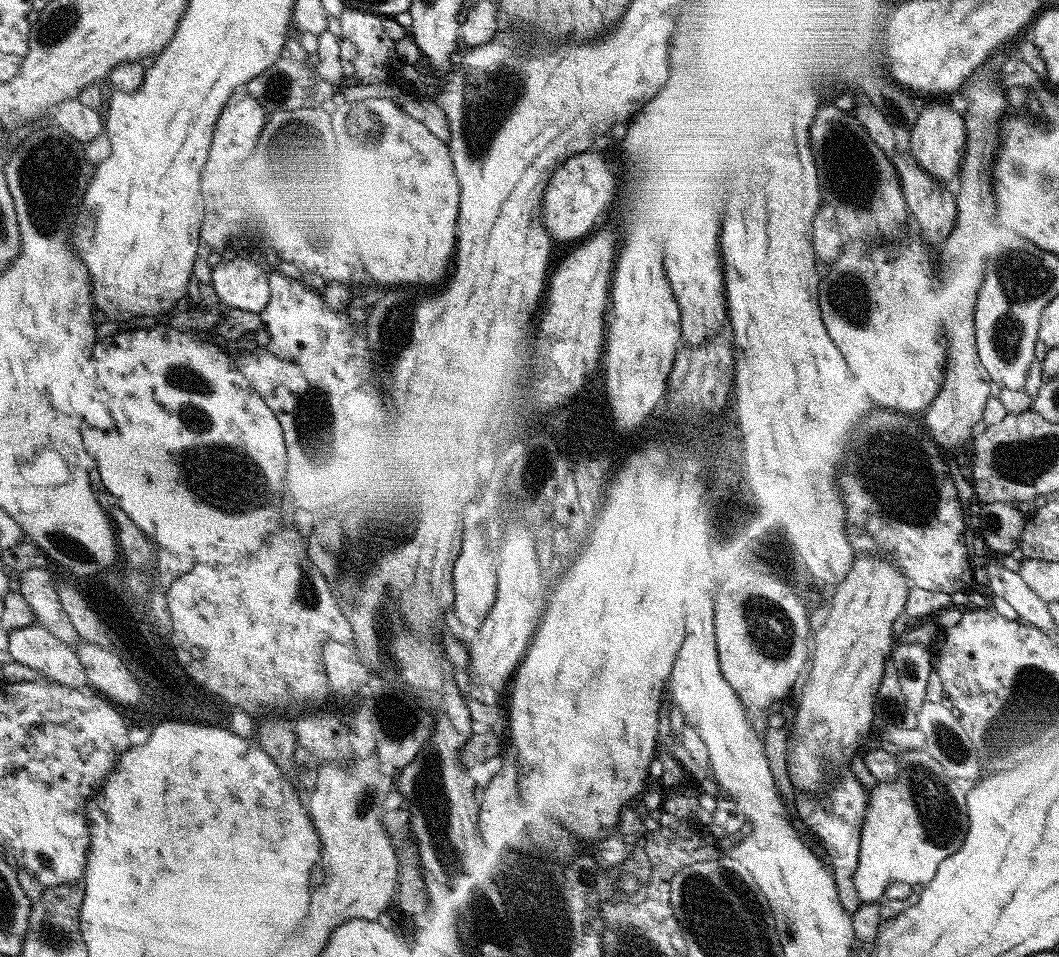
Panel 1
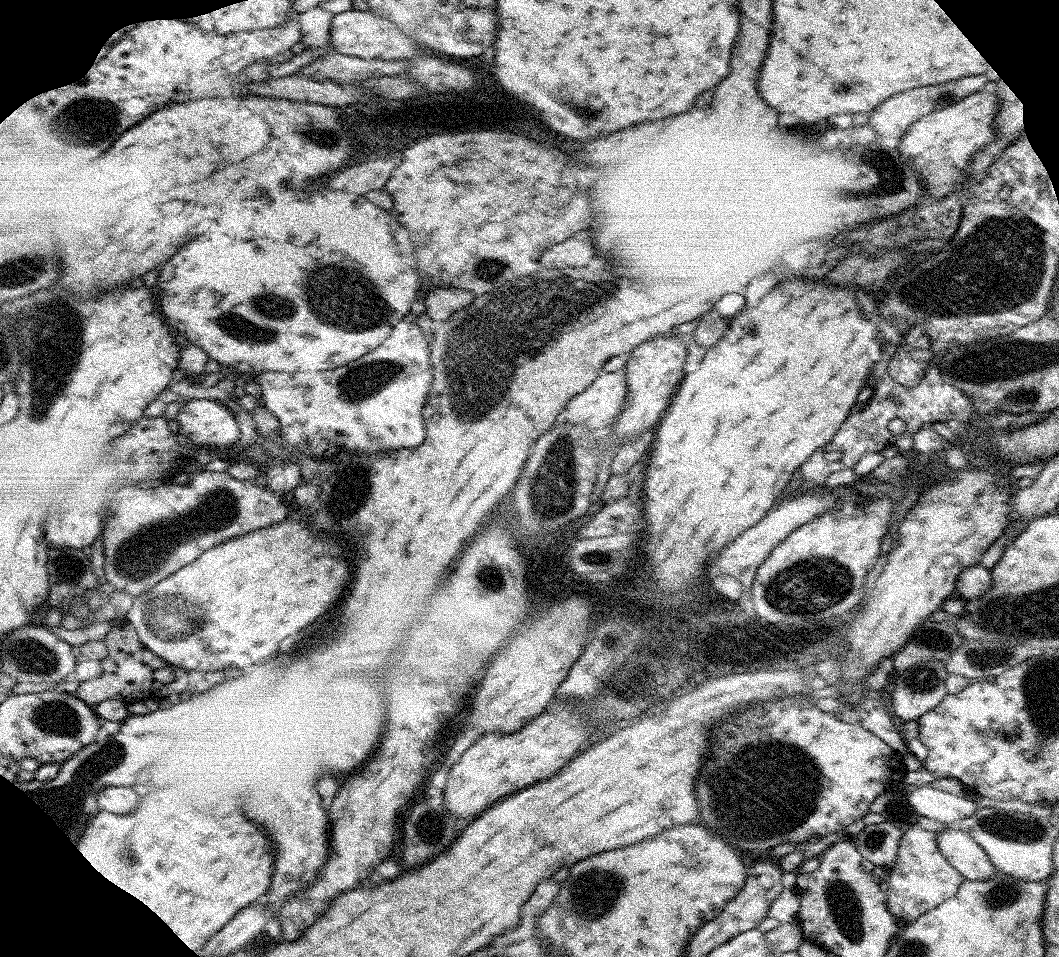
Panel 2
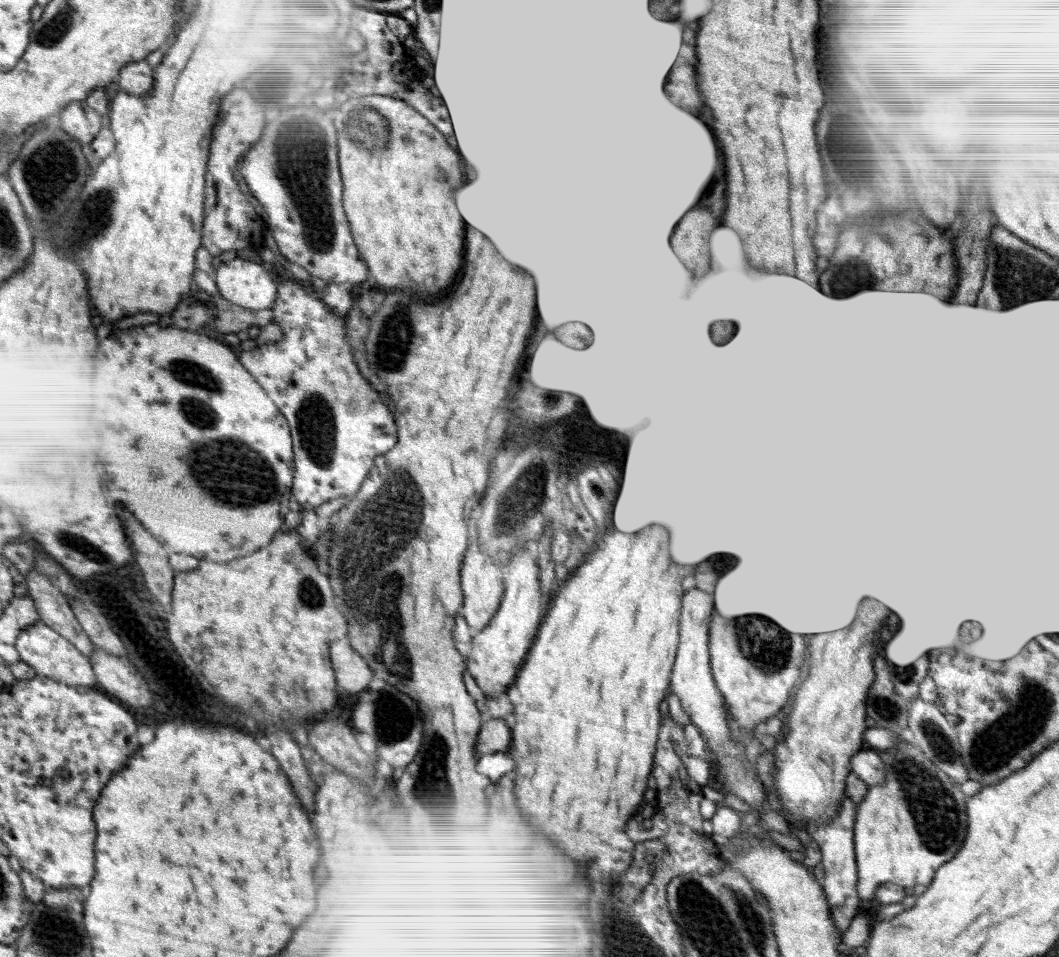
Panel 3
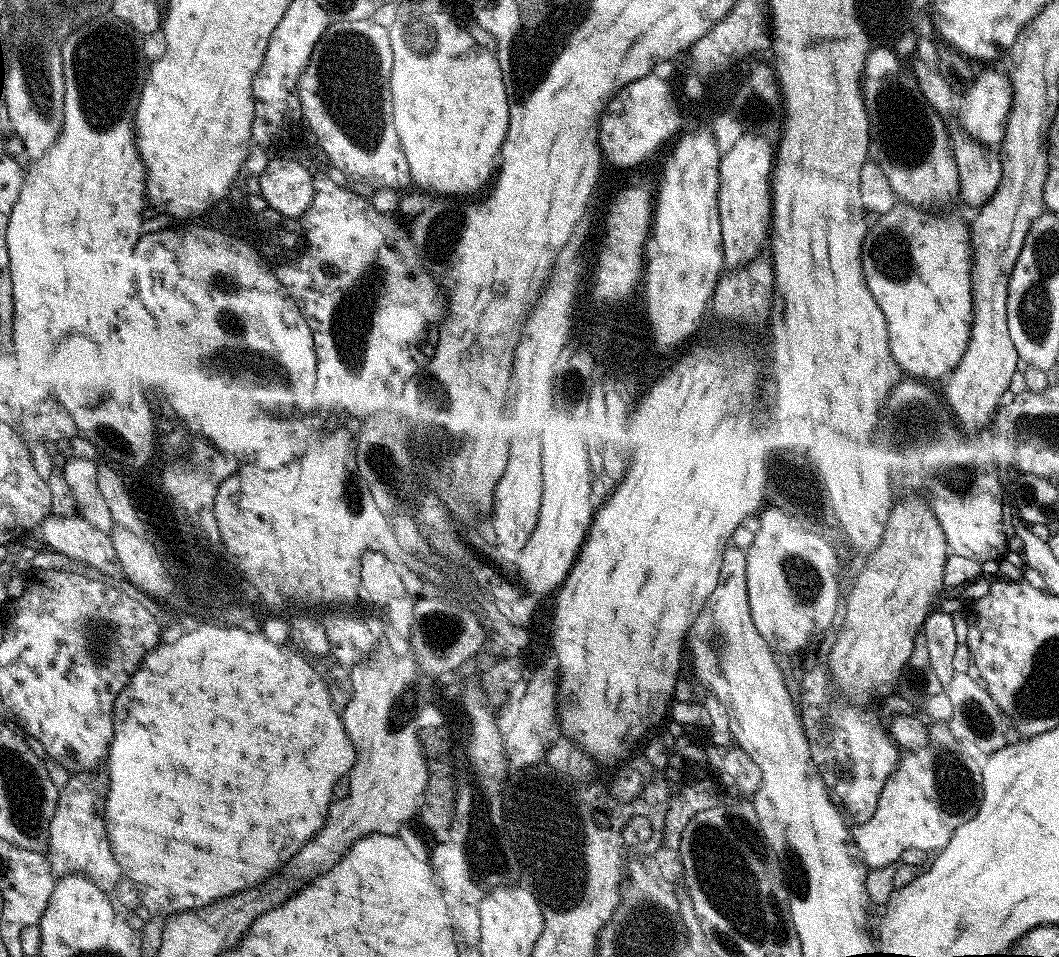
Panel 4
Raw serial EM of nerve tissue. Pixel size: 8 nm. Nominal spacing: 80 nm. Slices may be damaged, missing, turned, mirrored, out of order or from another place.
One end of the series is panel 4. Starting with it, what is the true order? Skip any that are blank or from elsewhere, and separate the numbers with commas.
4, 1, 3, 2

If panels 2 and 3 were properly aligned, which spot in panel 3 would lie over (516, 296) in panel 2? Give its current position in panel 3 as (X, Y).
(347, 605)

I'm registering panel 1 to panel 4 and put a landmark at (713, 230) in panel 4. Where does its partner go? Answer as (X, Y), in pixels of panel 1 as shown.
(670, 293)

